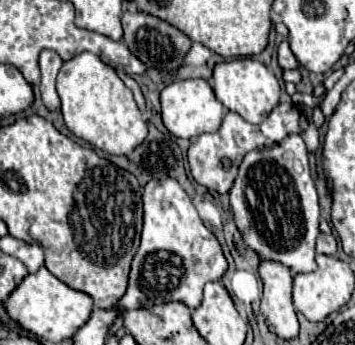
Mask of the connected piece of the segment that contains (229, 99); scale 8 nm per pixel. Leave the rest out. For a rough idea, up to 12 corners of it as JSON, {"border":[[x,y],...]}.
{"border":[[251,57],[217,63],[213,91],[261,123],[279,103],[275,75]]}

